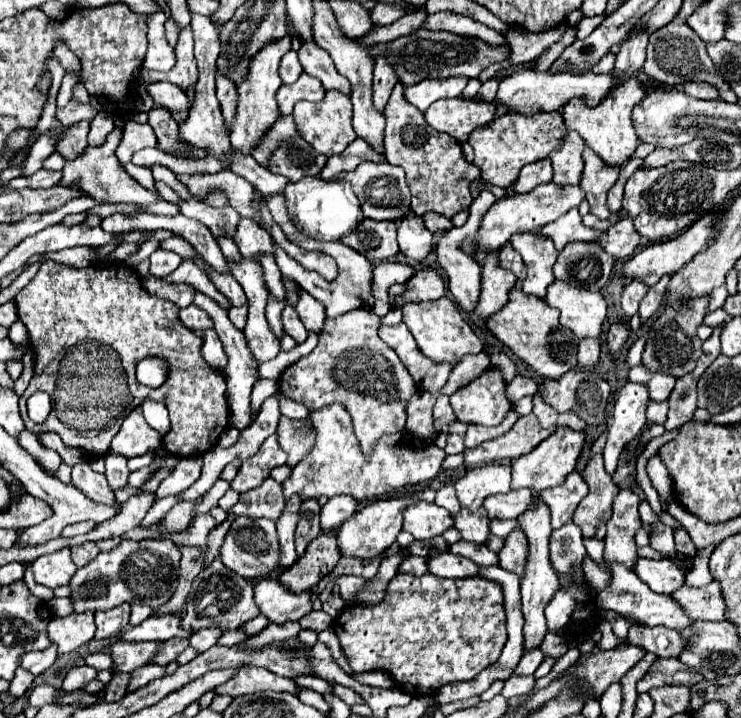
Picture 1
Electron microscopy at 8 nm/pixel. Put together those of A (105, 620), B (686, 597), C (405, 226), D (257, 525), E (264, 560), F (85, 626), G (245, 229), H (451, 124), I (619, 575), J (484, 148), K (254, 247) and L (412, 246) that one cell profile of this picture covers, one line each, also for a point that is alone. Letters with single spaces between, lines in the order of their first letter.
A
B
C L
D E
F
G K
H
I
J

